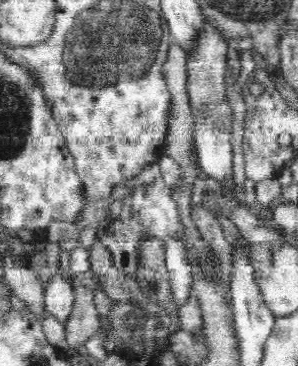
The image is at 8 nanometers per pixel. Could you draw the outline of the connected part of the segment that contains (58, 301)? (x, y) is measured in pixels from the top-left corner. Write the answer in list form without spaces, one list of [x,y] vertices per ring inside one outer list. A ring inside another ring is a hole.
[[[54,276],[50,283],[46,285],[44,294],[44,307],[51,312],[54,317],[66,325],[72,316],[75,296],[73,286],[66,276]]]

